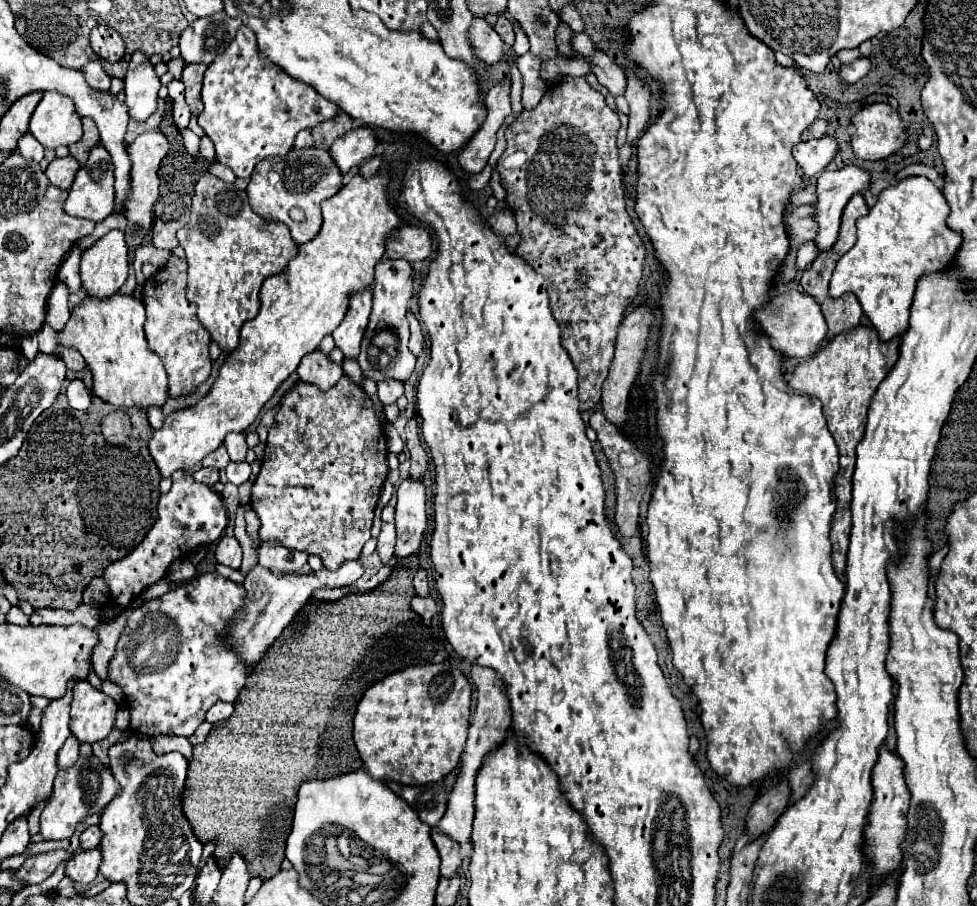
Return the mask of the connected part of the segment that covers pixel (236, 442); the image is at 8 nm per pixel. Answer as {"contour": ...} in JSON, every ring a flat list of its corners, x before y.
{"contour":[[230,433,224,439,224,447,228,449,228,455,232,461,244,461,246,453,248,453,248,445,246,445,246,435,244,433]]}

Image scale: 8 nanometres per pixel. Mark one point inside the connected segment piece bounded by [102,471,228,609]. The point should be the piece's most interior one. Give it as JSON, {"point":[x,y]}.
{"point":[191,514]}

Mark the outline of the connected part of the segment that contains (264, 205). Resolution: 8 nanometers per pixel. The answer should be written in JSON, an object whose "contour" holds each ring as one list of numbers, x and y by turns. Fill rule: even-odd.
{"contour":[[308,147,308,149,290,149,286,157,268,157,260,161,250,177,246,193,250,207,256,215,260,215,266,223,284,223,290,229,292,239,300,245,316,237,322,225,320,203,336,195,340,187,342,187,342,173,338,171,330,153,318,147],[294,207,304,211,306,215,304,221,298,223,290,219,290,209]]}

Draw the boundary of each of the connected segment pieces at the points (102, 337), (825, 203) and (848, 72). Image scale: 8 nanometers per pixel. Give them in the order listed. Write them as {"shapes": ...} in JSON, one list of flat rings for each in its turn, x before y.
{"shapes":[[[114,293,102,299,86,295,80,305,72,309,68,323,62,329,60,343,78,349,94,375,92,393,112,405,150,407,164,405,168,397,166,369,146,343,144,321,146,311,142,301,132,295]],[[846,165,836,171,822,171,818,177,818,201,816,201,816,221,820,225,818,237,814,239,818,249,830,249,836,243,842,209,852,195,862,193,870,183,870,171]],[[860,57,860,59,856,59,854,63,850,63,850,65,846,65,846,67,840,67,838,75,840,75,840,79,842,79,844,83,856,83,856,81,862,79,868,71,870,71,870,61,868,61,866,57]]]}

